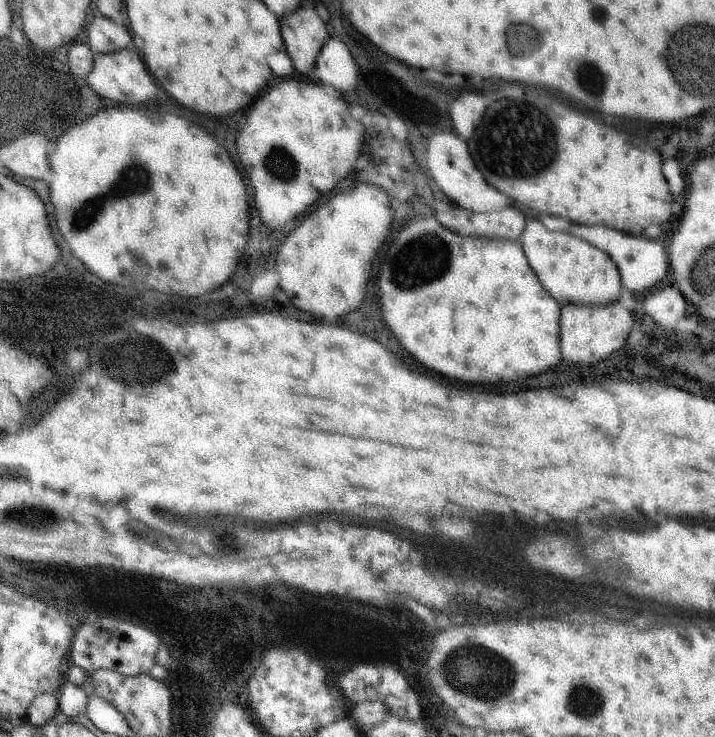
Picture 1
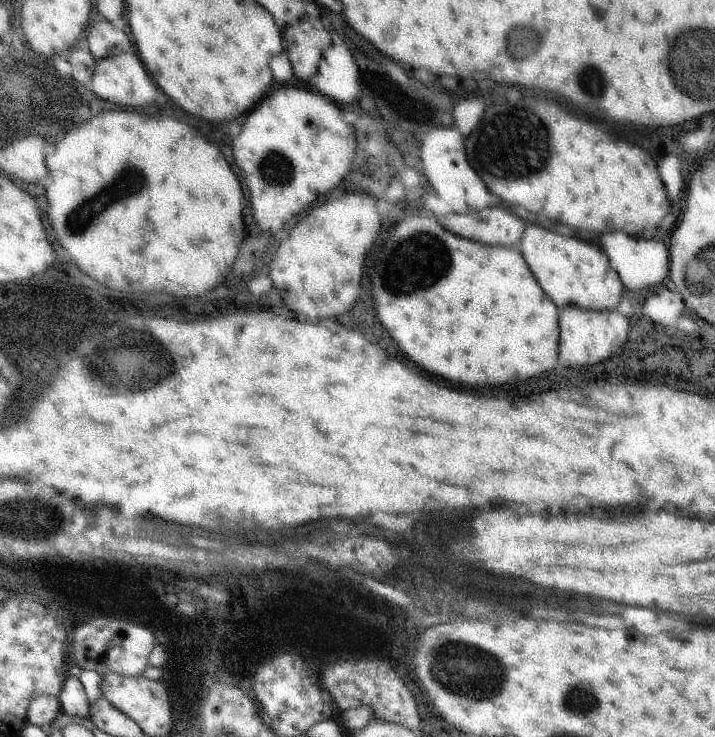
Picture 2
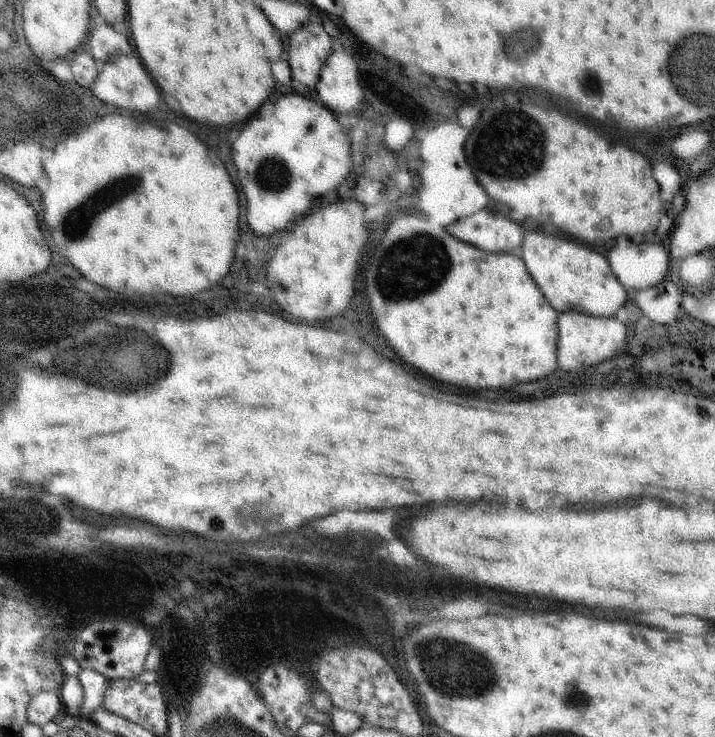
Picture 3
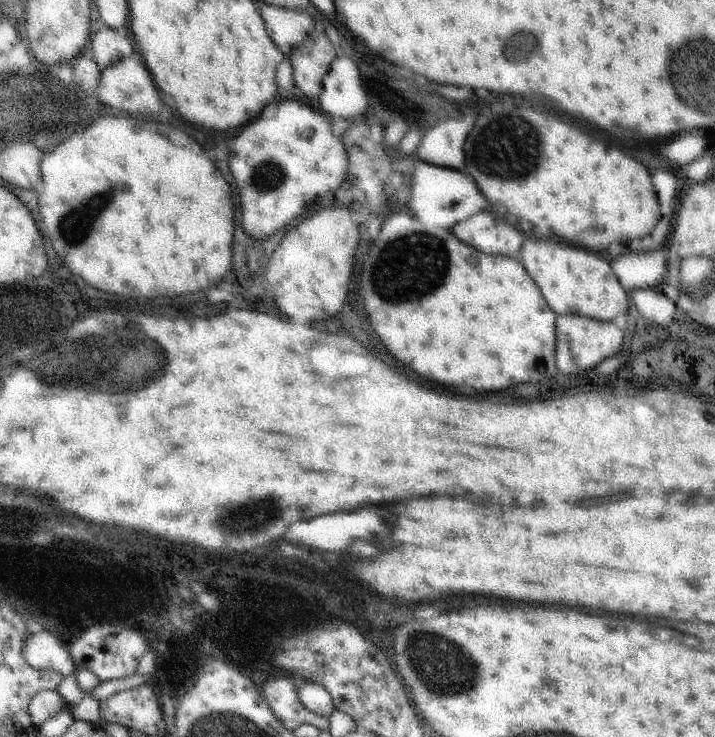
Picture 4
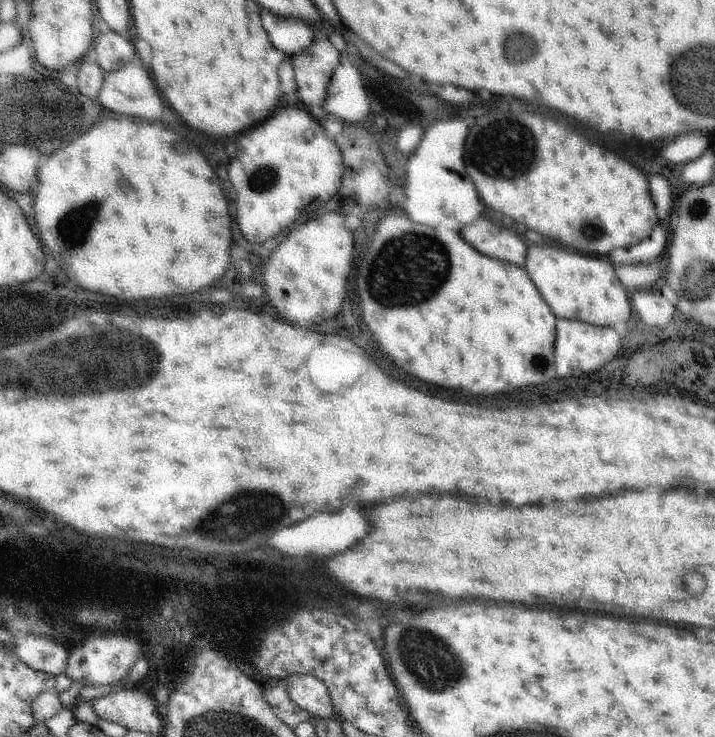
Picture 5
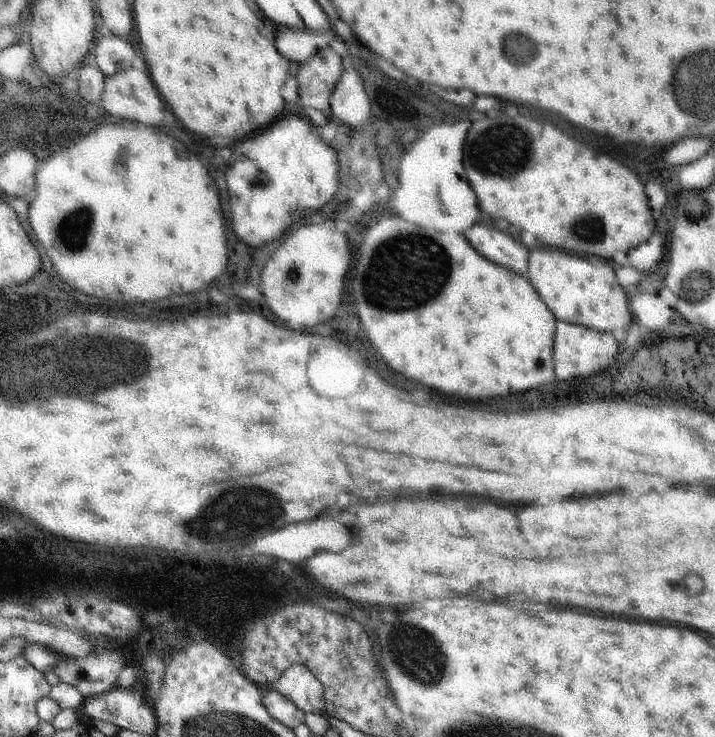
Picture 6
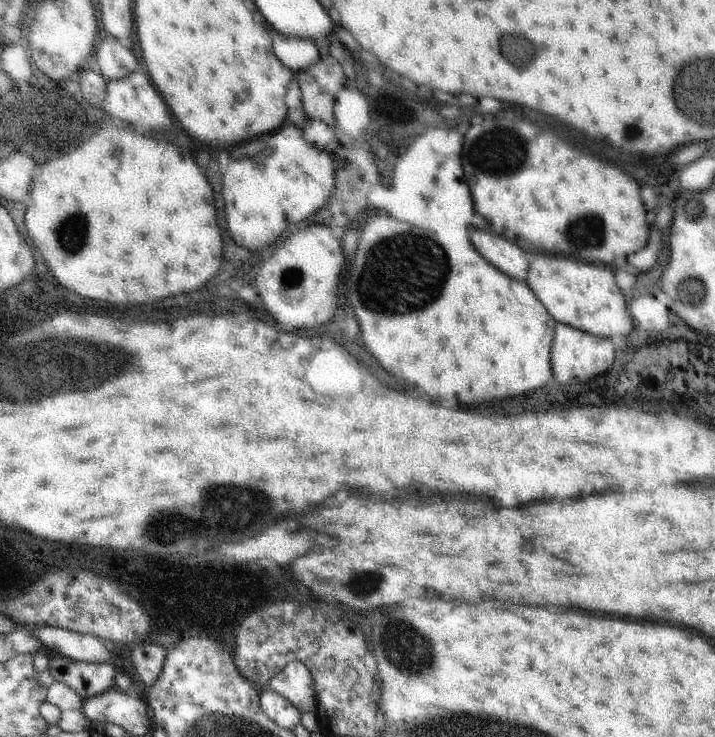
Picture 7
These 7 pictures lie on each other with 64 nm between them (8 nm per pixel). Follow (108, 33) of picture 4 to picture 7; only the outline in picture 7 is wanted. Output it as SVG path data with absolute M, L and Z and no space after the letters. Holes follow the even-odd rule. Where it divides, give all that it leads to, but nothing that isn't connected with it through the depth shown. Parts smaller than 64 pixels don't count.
M107 38L107 40L101 40L93 66L103 74L103 78L107 82L115 82L115 80L121 80L121 78L129 76L131 72L135 72L139 64L133 58L131 50L127 50L125 42Z

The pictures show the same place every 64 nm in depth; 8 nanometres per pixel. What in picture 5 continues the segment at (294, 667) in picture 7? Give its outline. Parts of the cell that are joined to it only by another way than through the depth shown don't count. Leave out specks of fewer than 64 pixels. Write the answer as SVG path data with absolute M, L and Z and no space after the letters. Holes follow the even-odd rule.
M293 672L293 674L285 676L285 684L287 684L289 698L299 708L309 712L311 718L329 720L333 716L331 698L329 698L329 694L325 690L325 684L321 680L317 680L311 674Z

